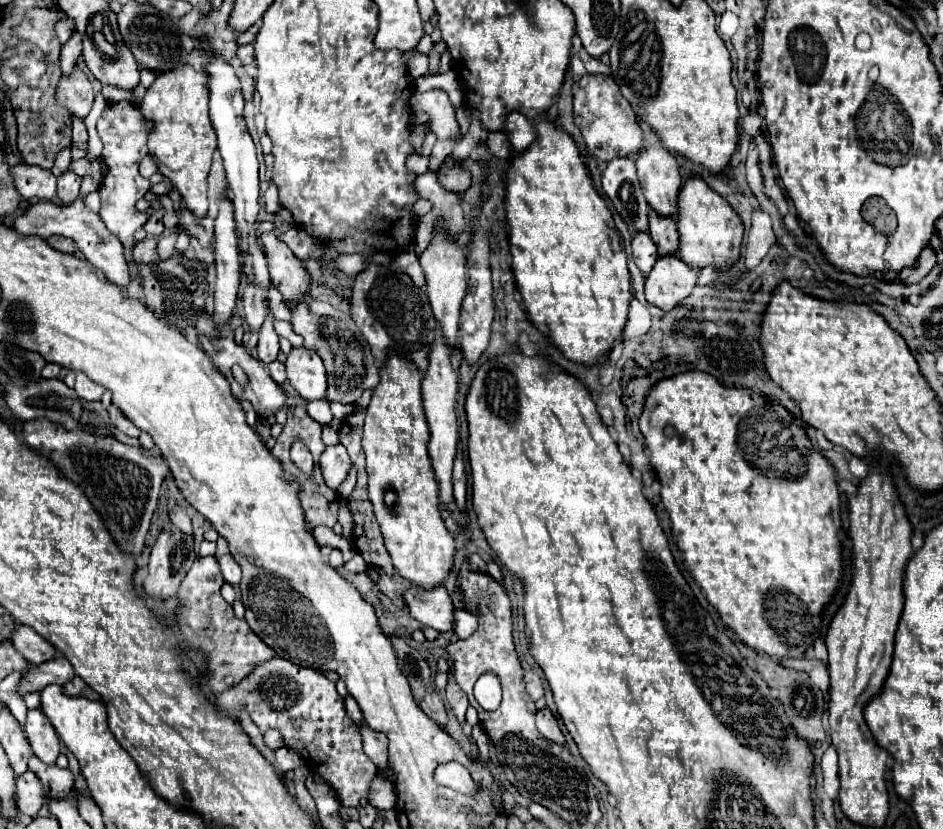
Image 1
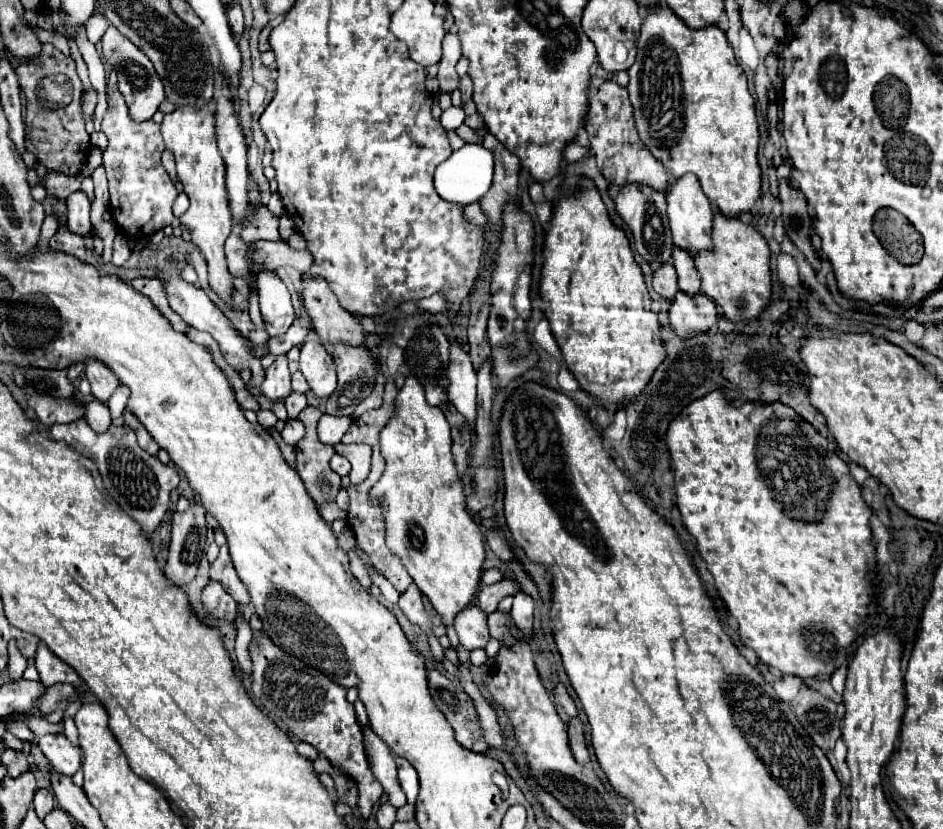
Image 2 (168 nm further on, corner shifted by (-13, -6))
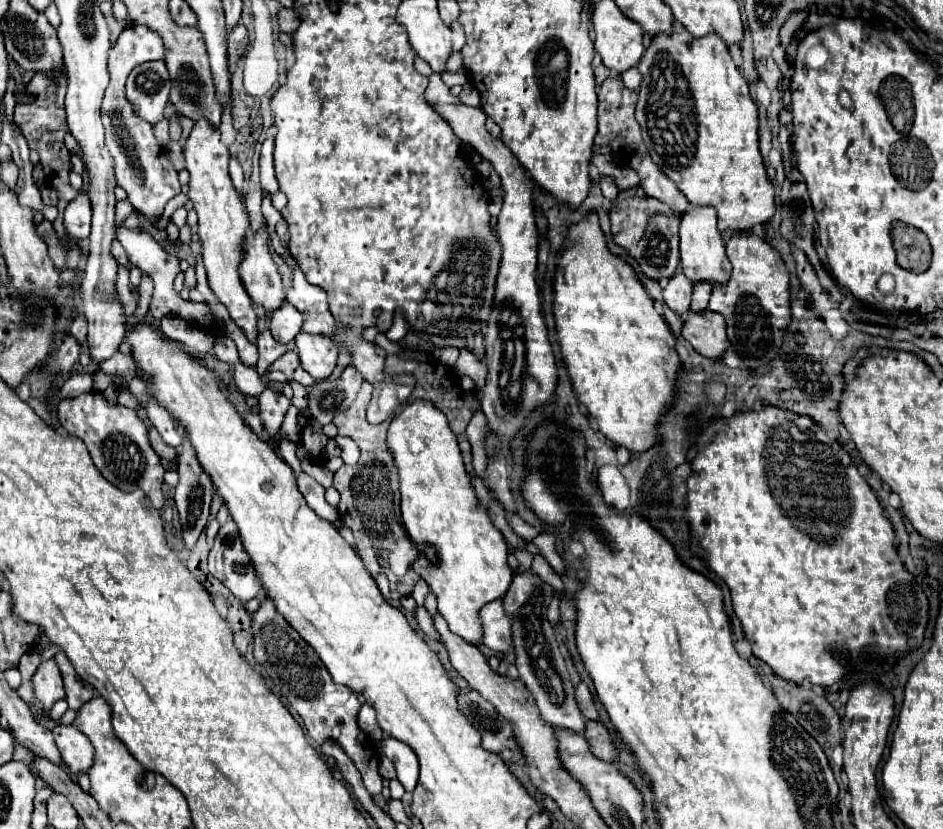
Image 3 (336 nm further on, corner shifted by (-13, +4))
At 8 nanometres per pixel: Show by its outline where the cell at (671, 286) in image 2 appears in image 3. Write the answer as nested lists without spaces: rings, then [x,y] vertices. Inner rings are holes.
[[[682,271],[674,273],[668,281],[668,285],[662,289],[664,303],[676,311],[678,315],[684,315],[690,309],[690,295],[692,295],[692,281],[682,275]]]

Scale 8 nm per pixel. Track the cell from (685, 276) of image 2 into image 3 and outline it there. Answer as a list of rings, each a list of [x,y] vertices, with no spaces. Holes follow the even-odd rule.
[[[698,281],[698,283],[694,283],[690,309],[692,309],[692,311],[702,311],[702,309],[708,305],[710,293],[712,293],[712,285],[710,285],[708,281]]]

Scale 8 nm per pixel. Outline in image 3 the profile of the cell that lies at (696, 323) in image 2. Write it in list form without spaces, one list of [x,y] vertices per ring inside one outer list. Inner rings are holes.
[[[704,309],[704,311],[688,311],[686,321],[682,325],[682,337],[704,357],[718,359],[728,347],[726,323],[722,315]]]

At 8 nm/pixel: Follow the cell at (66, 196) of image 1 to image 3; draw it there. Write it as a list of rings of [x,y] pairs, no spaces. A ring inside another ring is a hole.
[[[78,191],[76,199],[72,199],[64,213],[64,227],[68,235],[76,241],[90,235],[90,221],[92,221],[92,203],[86,191]]]

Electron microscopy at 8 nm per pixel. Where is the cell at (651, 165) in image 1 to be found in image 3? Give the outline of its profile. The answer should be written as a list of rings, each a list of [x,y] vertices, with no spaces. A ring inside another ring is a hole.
[[[690,205],[680,215],[680,261],[684,275],[692,283],[696,281],[722,283],[730,277],[730,261],[724,251],[724,239],[718,231],[718,215],[714,207]]]

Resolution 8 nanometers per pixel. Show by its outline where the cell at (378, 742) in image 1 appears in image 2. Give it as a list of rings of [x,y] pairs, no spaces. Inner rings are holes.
[[[402,759],[398,761],[398,781],[402,791],[406,793],[406,799],[410,805],[416,803],[416,795],[418,795],[418,773],[412,769],[412,765]]]

